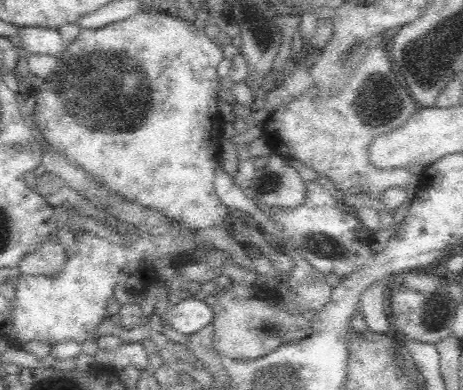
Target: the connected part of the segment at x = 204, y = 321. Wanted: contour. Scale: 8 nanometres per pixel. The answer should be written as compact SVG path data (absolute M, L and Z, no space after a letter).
M196 294L194 298L184 298L176 306L174 304L170 306L168 324L172 324L172 328L176 328L176 332L180 334L190 336L212 322L214 322L214 310L202 300L200 294Z

